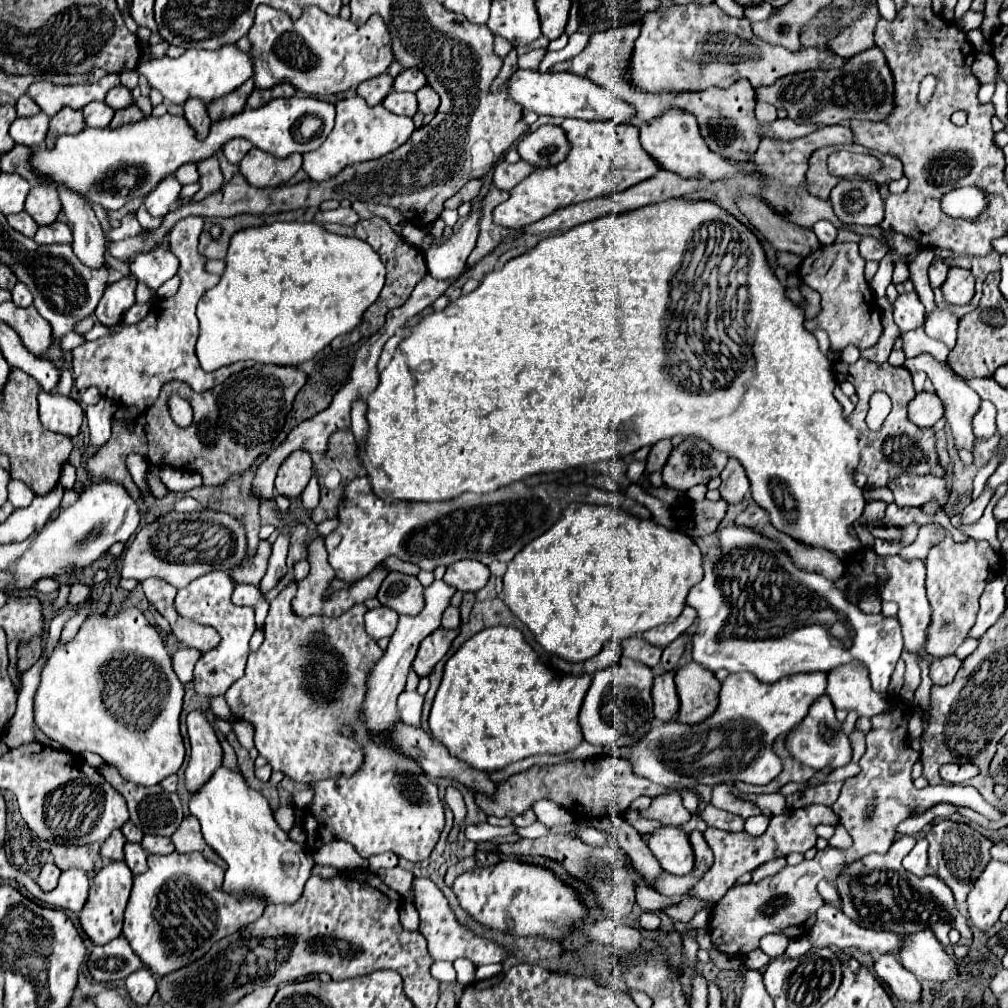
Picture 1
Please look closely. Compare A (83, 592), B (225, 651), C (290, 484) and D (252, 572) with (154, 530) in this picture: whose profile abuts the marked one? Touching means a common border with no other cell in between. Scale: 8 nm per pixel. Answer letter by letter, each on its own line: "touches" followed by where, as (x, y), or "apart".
A: apart
B: touches (204, 575)
C: apart
D: touches (239, 566)

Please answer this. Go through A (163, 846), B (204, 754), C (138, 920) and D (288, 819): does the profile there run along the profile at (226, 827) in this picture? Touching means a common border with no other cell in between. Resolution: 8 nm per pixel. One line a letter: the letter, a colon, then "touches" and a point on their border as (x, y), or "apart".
A: apart
B: touches (207, 780)
C: touches (236, 896)
D: touches (277, 823)

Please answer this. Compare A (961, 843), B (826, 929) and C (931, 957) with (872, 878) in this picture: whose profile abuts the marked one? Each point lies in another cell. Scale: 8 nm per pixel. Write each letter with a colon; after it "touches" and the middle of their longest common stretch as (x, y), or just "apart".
A: touches (946, 884)
B: touches (867, 927)
C: touches (925, 929)

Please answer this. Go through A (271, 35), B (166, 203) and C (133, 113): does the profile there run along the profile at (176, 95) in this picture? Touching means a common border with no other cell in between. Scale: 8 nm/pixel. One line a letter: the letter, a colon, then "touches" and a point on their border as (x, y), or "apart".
A: touches (251, 64)
B: apart
C: apart

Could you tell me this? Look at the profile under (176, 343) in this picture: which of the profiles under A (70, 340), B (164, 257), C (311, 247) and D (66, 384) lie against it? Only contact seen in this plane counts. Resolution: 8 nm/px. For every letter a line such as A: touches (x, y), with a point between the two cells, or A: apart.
A: touches (78, 345)
B: touches (176, 258)
C: touches (198, 324)
D: touches (73, 377)

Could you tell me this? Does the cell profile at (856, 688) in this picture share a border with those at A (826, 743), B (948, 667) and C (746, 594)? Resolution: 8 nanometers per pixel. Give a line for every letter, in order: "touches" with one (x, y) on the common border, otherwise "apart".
A: touches (830, 700)
B: apart
C: touches (867, 671)

